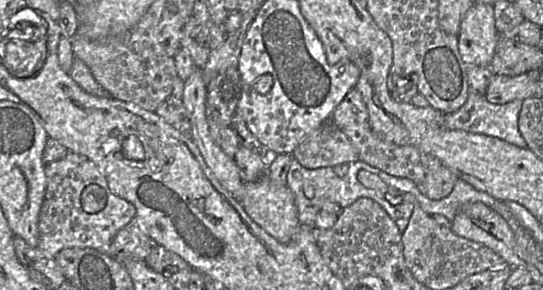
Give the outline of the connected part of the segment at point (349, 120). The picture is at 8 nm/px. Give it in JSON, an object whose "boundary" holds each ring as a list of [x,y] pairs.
{"boundary":[[[357,89],[348,92],[333,111],[331,121],[350,139],[358,151],[358,161],[365,162],[392,176],[412,180],[419,191],[431,200],[445,198],[458,181],[457,174],[445,166],[439,158],[423,153],[415,146],[397,145],[377,135],[370,127],[367,106]]]}

